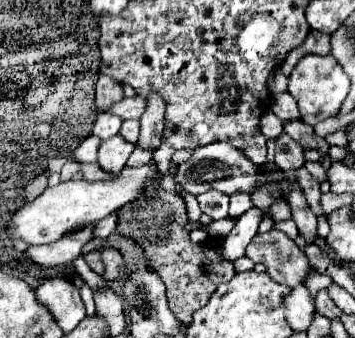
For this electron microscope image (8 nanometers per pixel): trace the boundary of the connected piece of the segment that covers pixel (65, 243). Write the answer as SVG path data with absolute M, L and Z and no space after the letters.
M91 223L77 231L67 233L65 237L61 237L55 243L41 245L41 247L39 245L29 247L25 253L29 259L33 259L35 263L39 263L43 267L59 267L59 265L71 263L77 255L81 255L83 245L93 239L93 231L95 231L95 225Z

